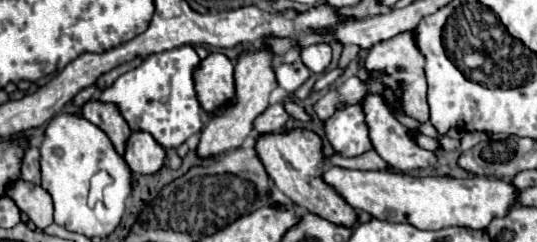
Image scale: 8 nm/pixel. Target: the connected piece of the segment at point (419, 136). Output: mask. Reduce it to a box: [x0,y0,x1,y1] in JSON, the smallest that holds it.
[409,133,441,151]

